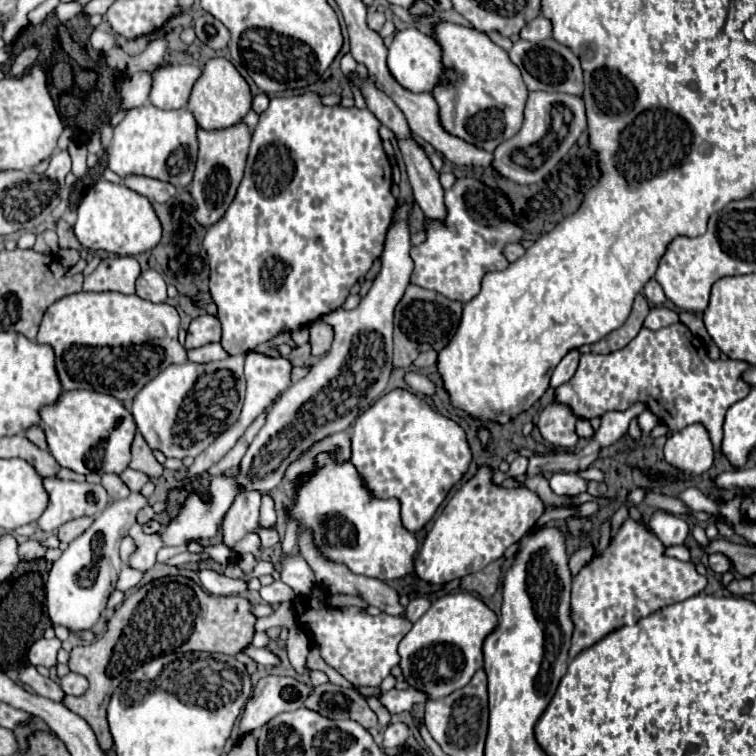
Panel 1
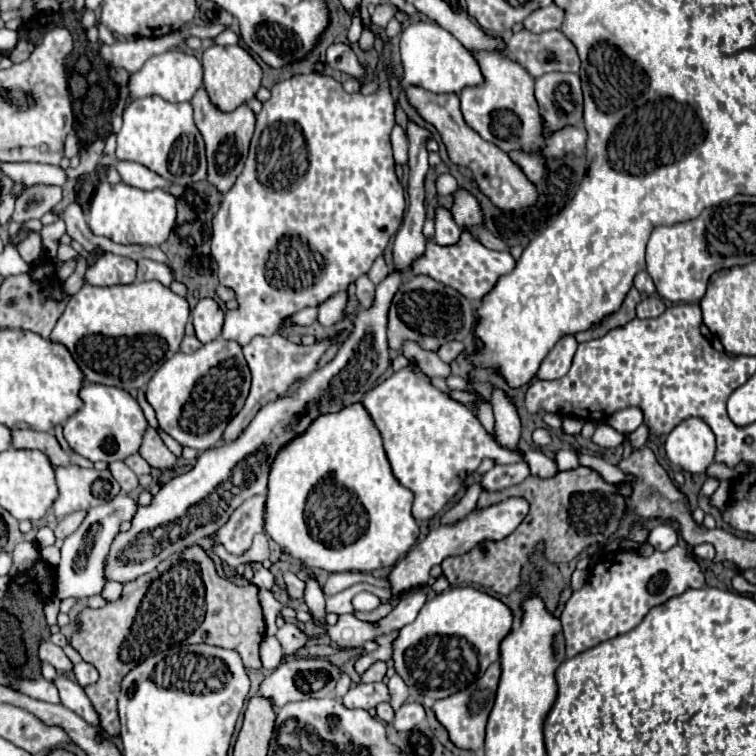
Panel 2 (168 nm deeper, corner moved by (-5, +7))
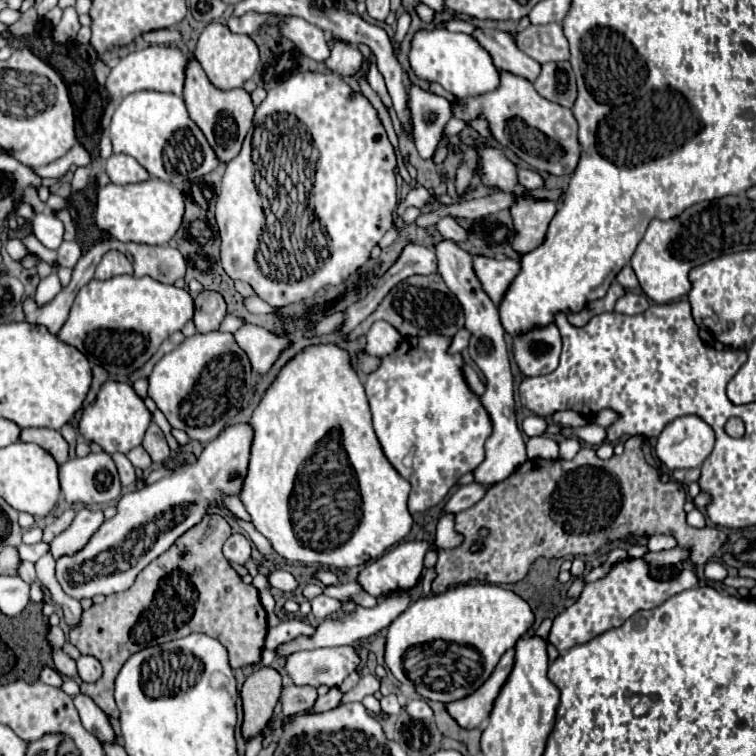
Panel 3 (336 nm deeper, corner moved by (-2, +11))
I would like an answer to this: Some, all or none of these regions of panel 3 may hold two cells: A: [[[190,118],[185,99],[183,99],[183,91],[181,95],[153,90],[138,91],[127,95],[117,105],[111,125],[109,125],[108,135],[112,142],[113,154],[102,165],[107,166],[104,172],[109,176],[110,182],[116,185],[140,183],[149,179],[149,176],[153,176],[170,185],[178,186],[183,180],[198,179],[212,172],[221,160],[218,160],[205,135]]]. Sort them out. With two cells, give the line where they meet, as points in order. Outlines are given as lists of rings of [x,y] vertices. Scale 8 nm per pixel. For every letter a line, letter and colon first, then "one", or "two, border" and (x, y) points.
A: two, border (113, 154), (129, 154), (150, 175)

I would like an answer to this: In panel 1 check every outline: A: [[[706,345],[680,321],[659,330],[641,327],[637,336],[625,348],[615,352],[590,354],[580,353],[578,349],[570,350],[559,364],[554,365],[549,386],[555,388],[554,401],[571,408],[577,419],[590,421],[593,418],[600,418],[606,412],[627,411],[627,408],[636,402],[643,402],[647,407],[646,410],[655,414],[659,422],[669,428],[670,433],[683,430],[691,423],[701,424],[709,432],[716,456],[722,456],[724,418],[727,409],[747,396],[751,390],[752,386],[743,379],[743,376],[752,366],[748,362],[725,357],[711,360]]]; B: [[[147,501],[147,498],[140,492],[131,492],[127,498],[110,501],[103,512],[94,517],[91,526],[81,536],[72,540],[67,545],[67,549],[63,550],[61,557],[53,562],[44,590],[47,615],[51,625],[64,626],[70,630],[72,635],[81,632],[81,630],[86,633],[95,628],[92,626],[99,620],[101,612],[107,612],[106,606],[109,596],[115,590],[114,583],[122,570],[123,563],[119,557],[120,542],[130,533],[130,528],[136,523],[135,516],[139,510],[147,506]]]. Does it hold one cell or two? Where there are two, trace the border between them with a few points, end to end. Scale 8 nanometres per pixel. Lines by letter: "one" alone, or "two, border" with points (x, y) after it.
A: two, border (580, 353), (573, 375), (555, 389)
B: one

